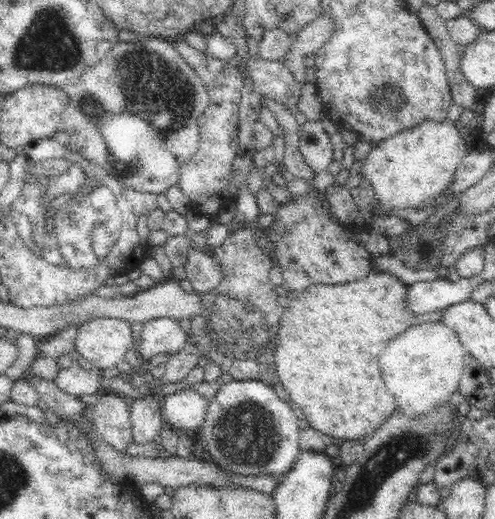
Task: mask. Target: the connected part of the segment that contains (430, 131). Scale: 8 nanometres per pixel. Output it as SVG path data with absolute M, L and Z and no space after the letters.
M449 120L433 121L403 129L372 146L360 167L362 177L371 182L376 203L373 216L390 215L392 210L419 210L422 205L437 198L451 186L462 157L468 152L466 141L460 134L461 125Z

